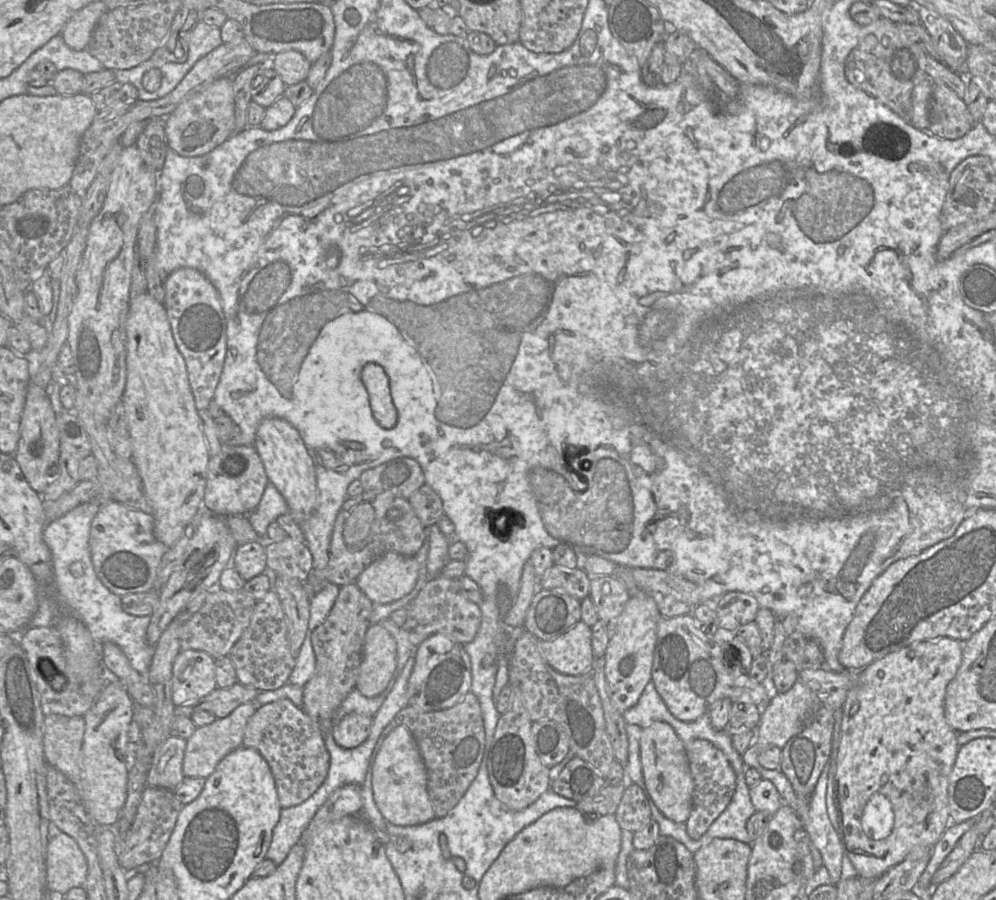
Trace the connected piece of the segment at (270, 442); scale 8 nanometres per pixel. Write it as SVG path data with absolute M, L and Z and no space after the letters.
M266 417L258 426L254 447L263 463L269 483L284 497L289 514L296 522L305 520L316 504L316 473L313 460L299 432L284 419Z

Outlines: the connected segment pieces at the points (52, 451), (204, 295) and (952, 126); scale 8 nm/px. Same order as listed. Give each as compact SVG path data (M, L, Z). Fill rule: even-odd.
M30 382L27 388L25 404L21 415L20 437L13 457L31 486L39 494L52 483L58 474L60 436L54 413L45 389Z
M182 267L166 279L163 302L175 344L183 356L197 411L208 409L224 367L227 352L226 318L220 294L200 271Z
M933 83L928 117L927 132L948 140L963 137L976 123L963 99L943 84Z

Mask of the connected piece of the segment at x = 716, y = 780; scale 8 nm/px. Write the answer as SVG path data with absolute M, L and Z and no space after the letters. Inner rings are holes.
M695 739L684 745L693 780L692 810L685 823L686 831L691 839L698 840L729 805L737 775L724 753L710 741Z

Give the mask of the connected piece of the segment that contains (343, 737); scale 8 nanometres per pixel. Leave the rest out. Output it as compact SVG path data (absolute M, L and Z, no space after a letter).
M357 713L342 716L331 730L335 743L345 749L359 746L368 738L372 720L370 716Z

